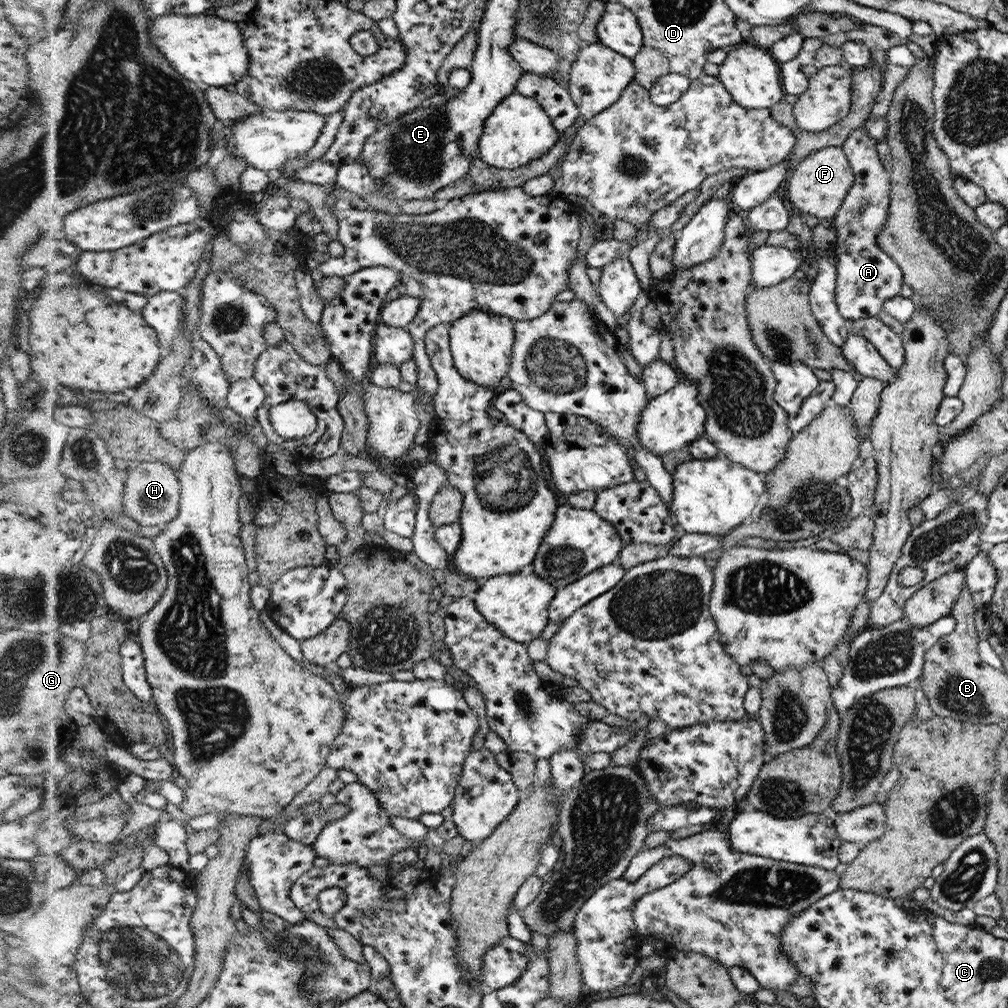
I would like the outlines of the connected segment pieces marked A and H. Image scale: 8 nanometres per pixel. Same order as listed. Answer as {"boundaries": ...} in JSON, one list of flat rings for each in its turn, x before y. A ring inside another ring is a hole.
{"boundaries":[[[860,127,850,132,842,147,854,174,854,182,833,218,836,241,832,249,837,254,835,300,838,313,851,321,878,316,884,310,884,302,901,294,904,272,877,242,878,233,885,228,889,218,892,189,890,172,880,154,876,154,876,142,864,127]],[[158,462,137,463,127,471,127,491,124,496,125,514,142,527,166,526,181,514,182,485,176,469]]]}

